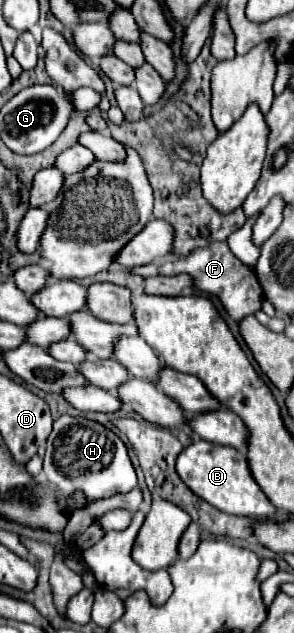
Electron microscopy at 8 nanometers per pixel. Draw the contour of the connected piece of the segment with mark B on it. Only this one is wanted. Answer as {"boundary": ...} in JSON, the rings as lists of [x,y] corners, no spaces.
{"boundary":[[[196,440],[178,454],[176,472],[196,496],[200,496],[202,500],[226,514],[238,514],[248,518],[268,518],[274,514],[274,506],[258,488],[246,466],[244,450],[218,446],[206,440]]]}

